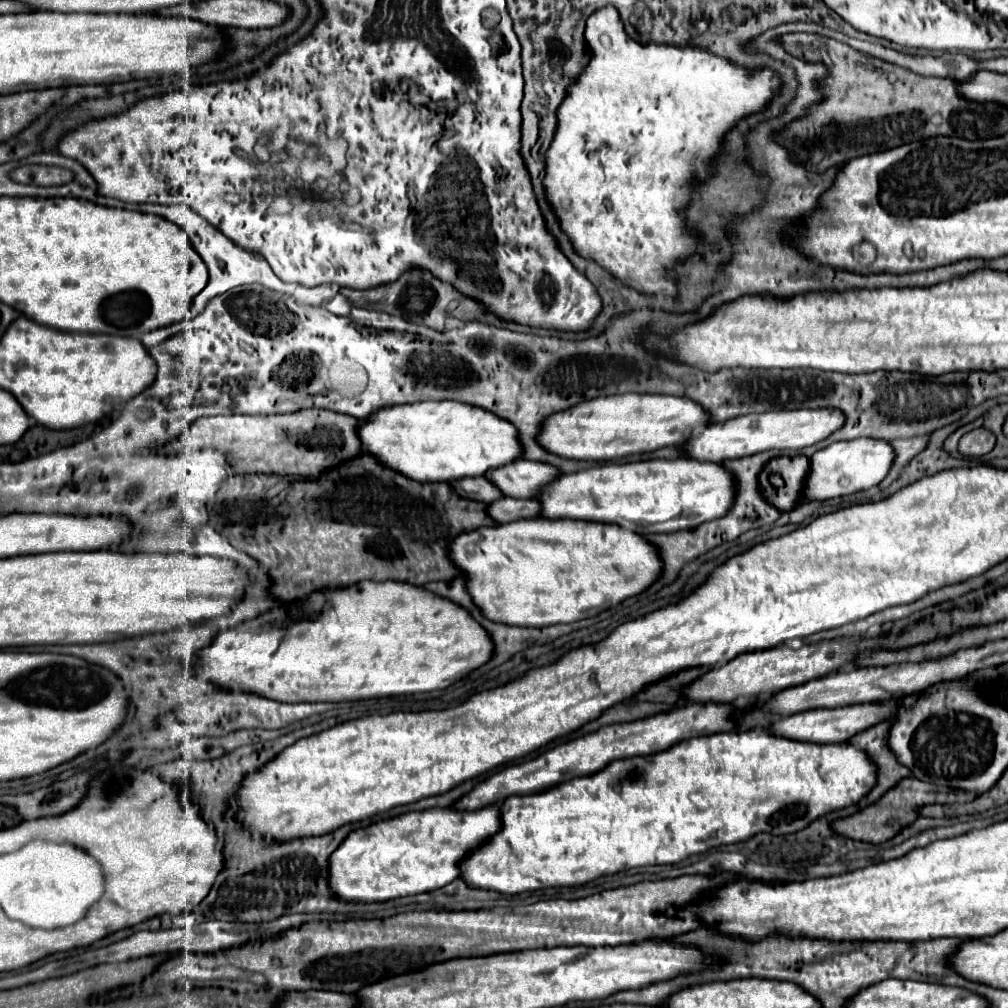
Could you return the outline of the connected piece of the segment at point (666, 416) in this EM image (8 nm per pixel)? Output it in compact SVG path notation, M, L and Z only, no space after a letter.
M624 393L610 397L596 397L576 403L566 411L552 413L540 427L536 441L548 453L576 461L616 461L628 455L656 451L684 441L688 435L704 429L710 423L706 411L682 397L672 395L640 395Z

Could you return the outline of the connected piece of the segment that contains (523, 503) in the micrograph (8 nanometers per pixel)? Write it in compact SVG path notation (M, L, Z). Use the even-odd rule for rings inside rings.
M496 499L494 503L486 505L486 515L498 523L510 523L516 519L538 517L538 503L532 499Z

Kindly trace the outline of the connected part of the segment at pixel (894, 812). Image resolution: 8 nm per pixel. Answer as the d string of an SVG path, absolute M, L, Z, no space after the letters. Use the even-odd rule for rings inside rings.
M910 777L910 779L902 779L876 805L870 805L870 807L858 811L852 817L838 819L832 827L834 827L834 831L838 831L844 837L866 841L866 843L874 843L874 845L882 845L882 843L890 841L894 835L898 835L902 827L910 825L918 817L918 807L930 805L930 803L936 803L936 791L934 791L934 787L928 785L928 783L922 783L922 781L914 779L914 777Z

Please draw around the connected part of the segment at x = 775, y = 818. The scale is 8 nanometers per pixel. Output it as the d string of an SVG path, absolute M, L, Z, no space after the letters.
M754 727L750 731L734 731L734 733L716 733L716 735L706 735L706 737L694 737L684 743L676 743L668 751L660 751L656 755L646 755L646 757L628 757L620 761L608 763L602 771L588 775L588 777L576 777L568 783L560 783L556 787L550 787L542 793L534 795L518 795L518 797L508 797L502 805L502 829L494 839L488 843L480 845L472 855L464 859L460 865L462 869L462 879L470 887L480 887L480 889L492 889L500 893L522 893L522 891L534 891L542 887L574 887L574 885L584 885L596 877L618 873L628 867L642 867L642 865L670 865L678 863L694 853L704 853L712 847L718 845L728 845L728 843L740 843L748 841L756 833L770 833L770 835L788 835L794 831L806 829L812 821L838 811L842 807L856 805L862 797L866 797L872 787L876 785L876 765L874 761L856 745L852 743L834 743L834 745L818 745L818 743L806 743L806 741L792 741L774 735L768 727Z

